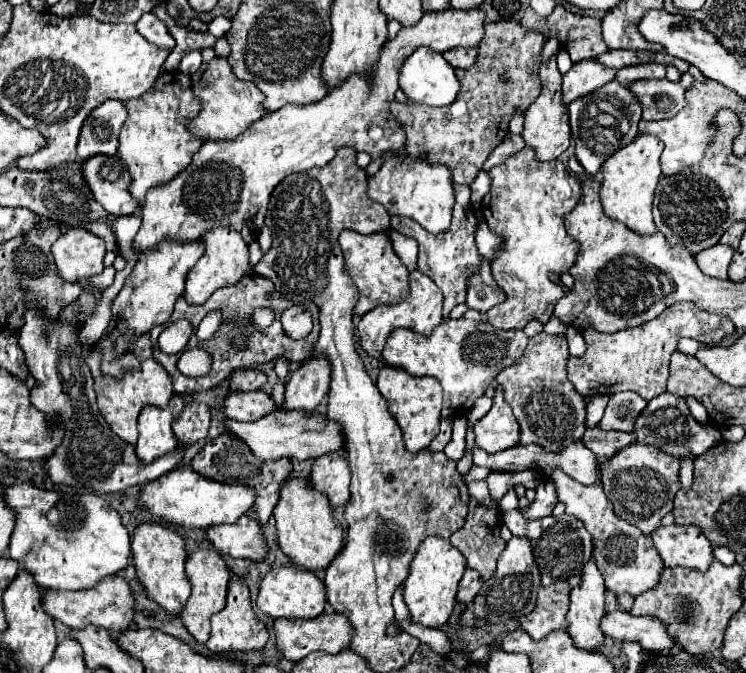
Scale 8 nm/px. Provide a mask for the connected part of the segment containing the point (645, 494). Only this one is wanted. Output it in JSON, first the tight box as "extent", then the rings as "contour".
{"extent":[600,443,680,535],"contour":[[[632,443],[630,447],[618,451],[610,461],[600,465],[600,479],[606,497],[612,501],[618,517],[636,525],[642,533],[652,535],[660,527],[660,519],[672,511],[674,495],[680,489],[678,479],[680,459],[658,451],[658,447]]]}

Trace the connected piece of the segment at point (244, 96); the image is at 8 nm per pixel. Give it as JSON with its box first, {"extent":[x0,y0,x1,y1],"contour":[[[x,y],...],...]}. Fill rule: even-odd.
{"extent":[188,57,268,141],"contour":[[[214,57],[210,63],[202,63],[202,67],[192,75],[192,87],[202,101],[202,111],[194,121],[188,123],[188,129],[202,141],[236,139],[240,133],[244,133],[250,125],[254,125],[268,113],[262,107],[262,91],[258,91],[258,87],[254,87],[254,83],[250,81],[240,81],[232,73],[230,63],[222,57]]]}

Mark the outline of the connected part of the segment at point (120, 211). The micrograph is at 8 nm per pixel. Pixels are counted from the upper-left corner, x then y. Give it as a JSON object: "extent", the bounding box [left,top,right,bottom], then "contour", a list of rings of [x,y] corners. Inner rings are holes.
{"extent":[82,155,142,217],"contour":[[[108,155],[90,157],[82,165],[82,173],[94,193],[94,199],[112,217],[130,215],[142,209],[142,203],[134,203],[130,195],[130,173],[122,159]]]}

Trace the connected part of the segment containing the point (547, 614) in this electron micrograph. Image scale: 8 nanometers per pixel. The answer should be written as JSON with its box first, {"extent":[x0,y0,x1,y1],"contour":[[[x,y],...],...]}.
{"extent":[518,581,572,641],"contour":[[[566,581],[552,583],[550,587],[540,587],[540,609],[534,609],[530,615],[518,619],[522,629],[526,629],[536,641],[546,637],[550,631],[566,631],[570,591],[572,587]]]}

